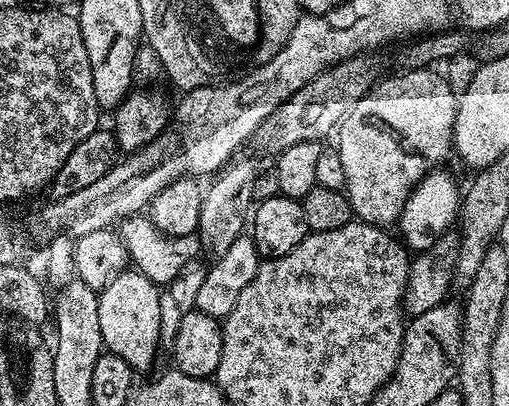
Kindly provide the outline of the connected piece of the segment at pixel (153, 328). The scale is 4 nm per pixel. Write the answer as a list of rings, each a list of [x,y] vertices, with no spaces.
[[[139,271],[116,274],[105,289],[99,290],[98,327],[104,340],[104,349],[126,359],[134,371],[148,369],[156,361],[156,352],[162,349],[159,333],[159,297],[161,286]]]

